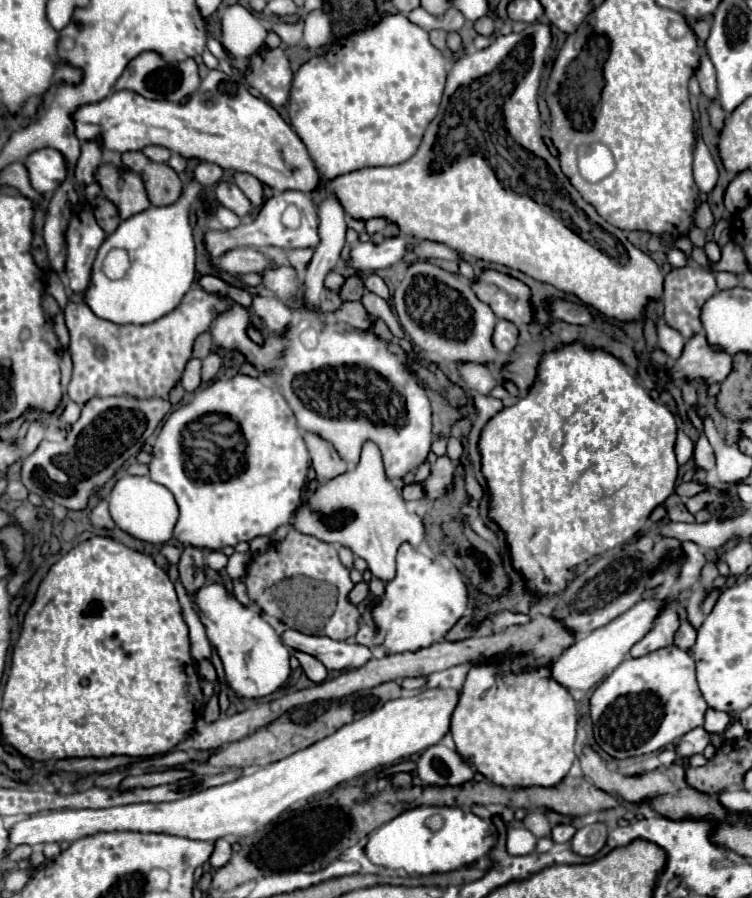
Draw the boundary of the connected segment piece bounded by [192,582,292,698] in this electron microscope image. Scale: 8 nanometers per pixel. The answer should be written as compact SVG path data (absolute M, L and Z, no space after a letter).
M212 582L204 584L194 592L192 602L200 616L200 622L206 628L206 638L210 646L216 650L224 664L226 680L230 688L244 698L260 698L276 692L290 678L290 650L284 646L280 634L276 634L274 626L270 626L262 614L250 610L236 600L234 592L228 592L224 584Z

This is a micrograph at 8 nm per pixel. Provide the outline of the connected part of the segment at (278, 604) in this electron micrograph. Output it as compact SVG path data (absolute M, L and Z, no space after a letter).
M290 530L282 542L274 542L274 546L270 546L268 552L254 556L252 562L248 564L244 584L246 584L250 600L256 602L258 610L262 610L268 616L274 616L288 628L294 628L304 634L328 636L332 640L348 640L358 630L360 612L356 606L352 606L348 602L348 592L352 590L354 584L348 576L348 570L338 560L336 548L332 544L320 542L312 536L304 536L298 530Z

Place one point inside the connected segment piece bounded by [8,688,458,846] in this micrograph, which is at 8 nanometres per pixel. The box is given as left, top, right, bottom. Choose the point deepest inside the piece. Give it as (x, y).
(406, 726)

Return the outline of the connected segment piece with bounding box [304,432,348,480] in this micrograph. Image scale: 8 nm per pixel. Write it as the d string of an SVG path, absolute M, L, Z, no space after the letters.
M304 432L304 440L308 446L308 452L312 458L312 468L314 468L316 476L328 480L328 478L348 470L348 464L340 458L336 448L328 440L324 440L312 432Z

